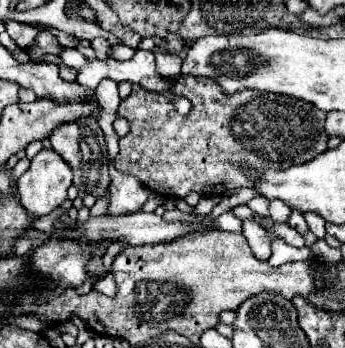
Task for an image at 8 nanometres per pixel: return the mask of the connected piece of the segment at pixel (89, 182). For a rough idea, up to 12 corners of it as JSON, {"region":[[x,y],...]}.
{"region":[[82,116],[54,128],[52,148],[96,198],[110,184],[104,132]]}

